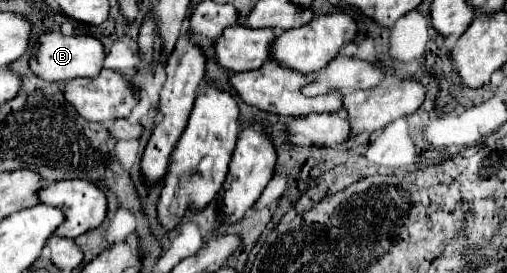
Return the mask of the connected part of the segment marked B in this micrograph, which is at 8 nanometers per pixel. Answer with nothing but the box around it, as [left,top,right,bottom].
[30,30,104,82]

